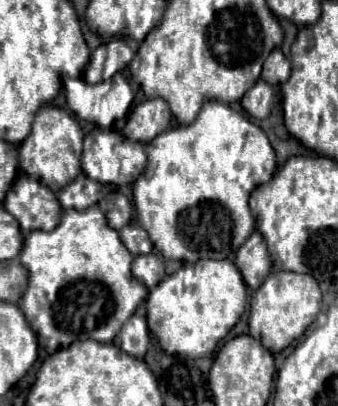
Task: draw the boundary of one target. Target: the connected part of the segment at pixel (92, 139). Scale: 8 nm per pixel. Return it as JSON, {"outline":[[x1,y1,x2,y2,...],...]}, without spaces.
{"outline":[[91,130,85,136,81,168,91,180,97,180,101,184,115,184,115,186,131,184,143,172,145,164,147,164,147,156,143,144,123,138,123,134,119,134,117,130]]}

